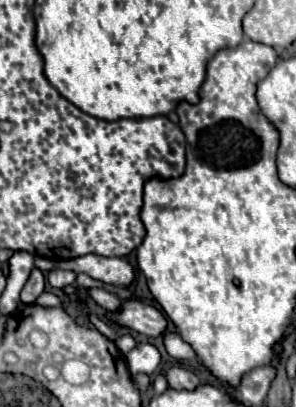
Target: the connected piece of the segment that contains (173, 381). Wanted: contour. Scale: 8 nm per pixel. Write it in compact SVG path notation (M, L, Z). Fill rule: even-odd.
M178 365L168 369L166 379L168 379L168 385L172 389L194 389L200 383L198 377L192 371L188 371L184 367L178 367Z

